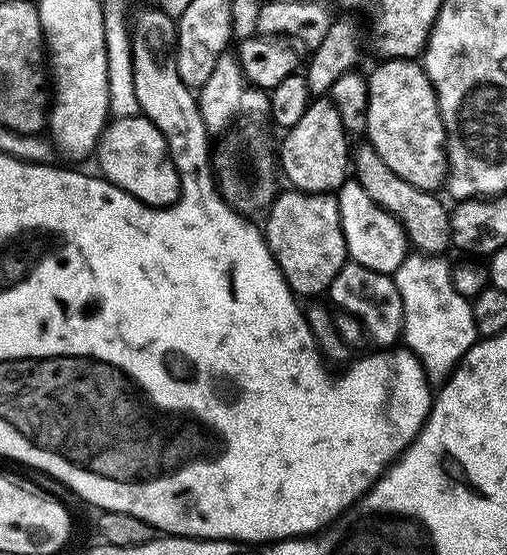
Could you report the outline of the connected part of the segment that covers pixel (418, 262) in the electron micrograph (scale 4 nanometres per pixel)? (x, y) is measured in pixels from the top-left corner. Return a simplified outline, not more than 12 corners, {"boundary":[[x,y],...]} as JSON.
{"boundary":[[411,253],[393,274],[404,344],[444,384],[479,337],[450,262]]}

